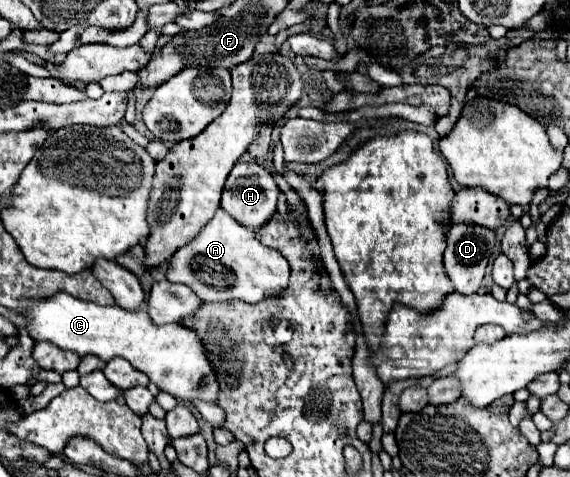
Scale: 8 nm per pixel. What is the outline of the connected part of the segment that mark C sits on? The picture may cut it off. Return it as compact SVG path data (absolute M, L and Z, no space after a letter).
M57 293L43 301L31 301L27 313L23 315L27 331L35 341L51 341L61 349L69 349L83 355L97 355L103 361L113 357L127 359L135 369L147 373L147 377L165 393L181 401L203 399L215 403L217 379L207 361L207 353L195 331L171 323L153 325L145 311L127 311L117 305L99 307L89 301L75 299L67 293Z

